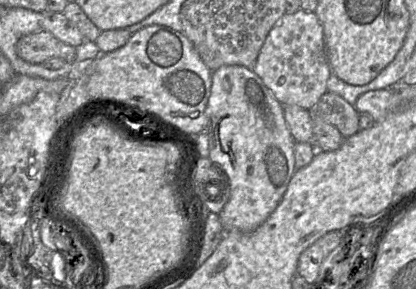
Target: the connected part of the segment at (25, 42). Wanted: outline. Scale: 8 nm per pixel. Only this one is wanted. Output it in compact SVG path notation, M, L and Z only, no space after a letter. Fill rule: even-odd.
M45 30L22 36L16 44L16 52L20 58L33 64L41 64L53 57L62 58L67 64L75 63L76 59L75 47Z

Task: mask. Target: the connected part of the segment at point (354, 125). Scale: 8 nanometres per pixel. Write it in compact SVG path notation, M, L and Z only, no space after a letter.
M327 91L308 111L317 114L323 121L336 127L344 138L359 131L358 111L336 93Z

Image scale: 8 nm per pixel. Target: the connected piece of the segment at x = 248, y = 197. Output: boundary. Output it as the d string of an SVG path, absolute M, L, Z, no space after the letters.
M221 66L211 78L205 109L209 159L224 172L230 192L219 218L225 232L253 232L276 209L295 172L295 141L285 121L283 105L252 69Z

